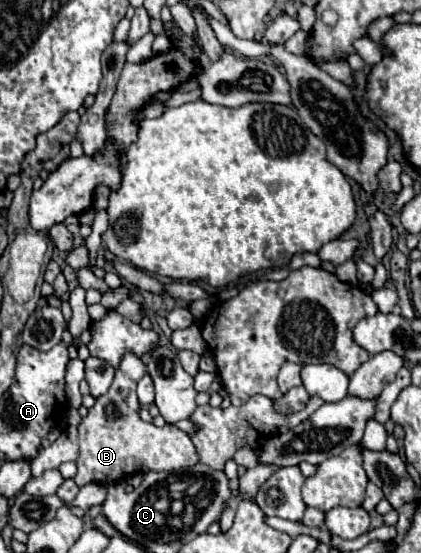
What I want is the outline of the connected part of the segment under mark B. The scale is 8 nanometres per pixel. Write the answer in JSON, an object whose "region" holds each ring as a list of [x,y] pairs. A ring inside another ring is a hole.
{"region":[[[134,353],[122,355],[122,361],[116,369],[114,381],[106,395],[100,395],[88,415],[82,419],[78,427],[78,445],[80,455],[76,459],[78,473],[74,477],[76,485],[82,487],[86,483],[114,483],[130,477],[138,471],[178,471],[188,469],[198,463],[196,449],[190,437],[176,427],[156,427],[140,419],[136,383],[146,375],[144,363]]]}

